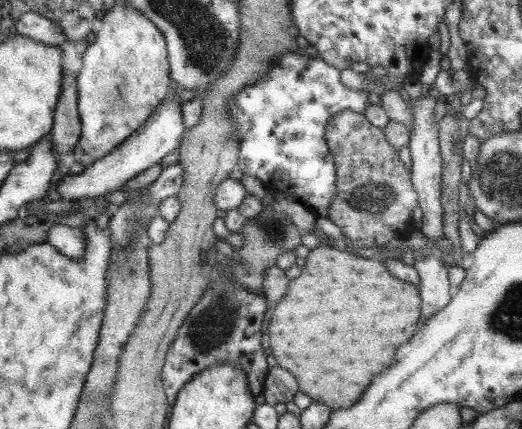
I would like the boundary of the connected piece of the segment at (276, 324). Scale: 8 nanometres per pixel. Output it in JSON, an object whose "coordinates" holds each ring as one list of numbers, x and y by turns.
{"coordinates":[[320,243,308,249,300,273,288,280,287,293,272,306,265,336,273,364,286,369,299,383,298,391,331,410,353,405,373,375,393,361,397,345,417,329,419,295,417,287,391,277,377,261]]}

